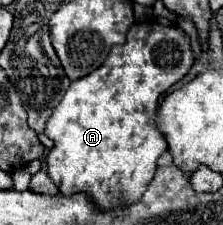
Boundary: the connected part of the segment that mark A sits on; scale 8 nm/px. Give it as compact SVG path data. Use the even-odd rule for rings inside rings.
M139 22L127 30L125 44L115 44L107 54L107 60L97 70L71 82L45 126L45 134L55 142L47 154L47 174L55 180L61 194L69 196L91 190L91 198L99 208L113 208L141 198L155 174L157 158L167 150L165 136L155 124L159 96L189 72L193 60L191 40L179 26Z

